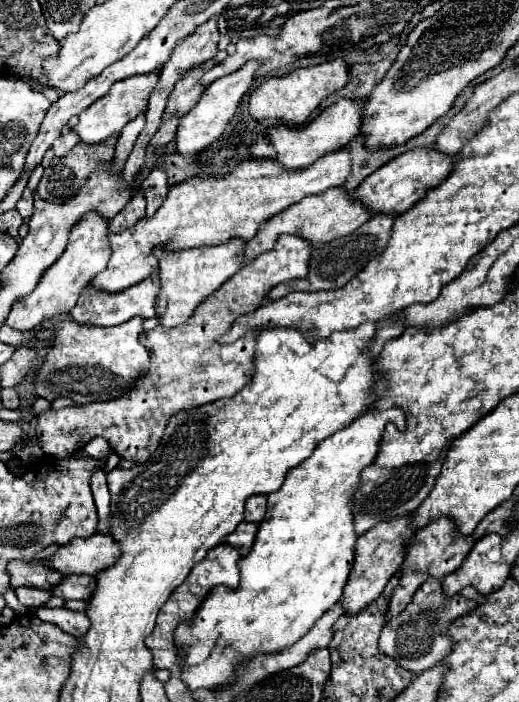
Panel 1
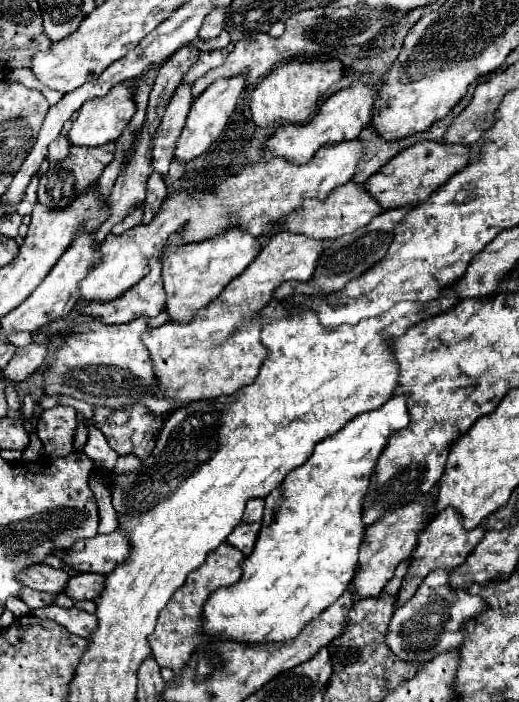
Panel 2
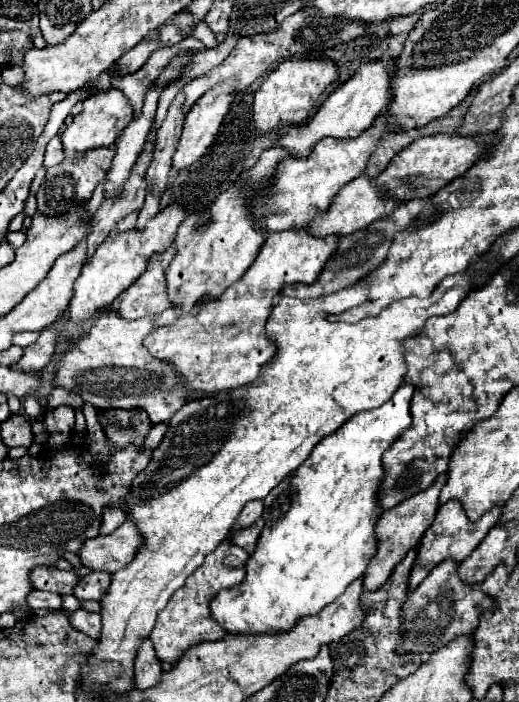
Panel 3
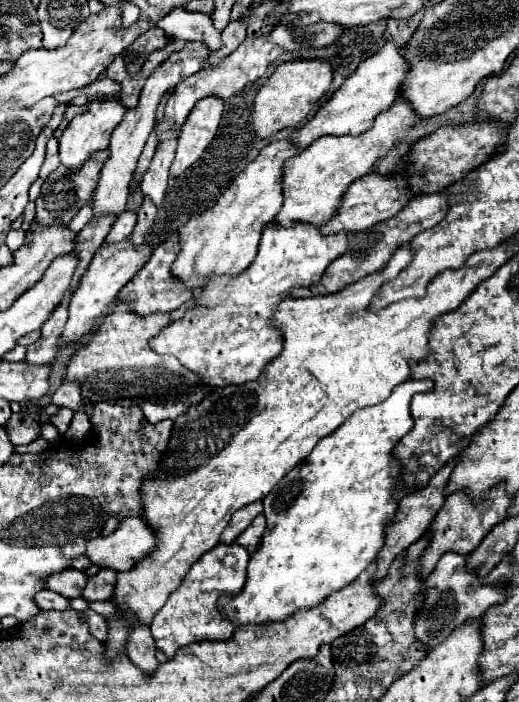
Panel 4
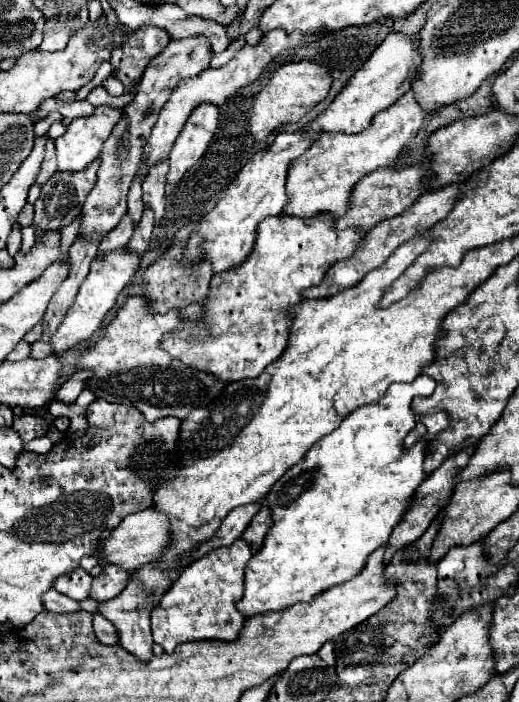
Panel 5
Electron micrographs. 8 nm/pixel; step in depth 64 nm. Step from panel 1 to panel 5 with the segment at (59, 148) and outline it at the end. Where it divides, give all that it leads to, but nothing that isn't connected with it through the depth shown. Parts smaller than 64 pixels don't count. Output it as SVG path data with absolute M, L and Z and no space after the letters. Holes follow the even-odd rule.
M48 138L46 142L46 154L44 154L44 160L42 160L42 166L40 166L40 172L36 176L36 184L44 184L50 180L50 176L56 172L56 152L54 152L54 140Z

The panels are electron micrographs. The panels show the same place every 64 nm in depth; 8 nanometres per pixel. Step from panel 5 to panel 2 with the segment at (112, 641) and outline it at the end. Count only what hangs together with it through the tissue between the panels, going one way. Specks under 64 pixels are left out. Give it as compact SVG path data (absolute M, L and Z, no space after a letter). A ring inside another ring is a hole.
M46 606L40 610L34 610L34 614L38 618L48 618L54 620L58 624L62 624L64 628L68 628L72 634L76 636L84 636L90 638L92 632L98 628L98 618L94 614L88 614L84 610L78 608L60 608L60 606Z

